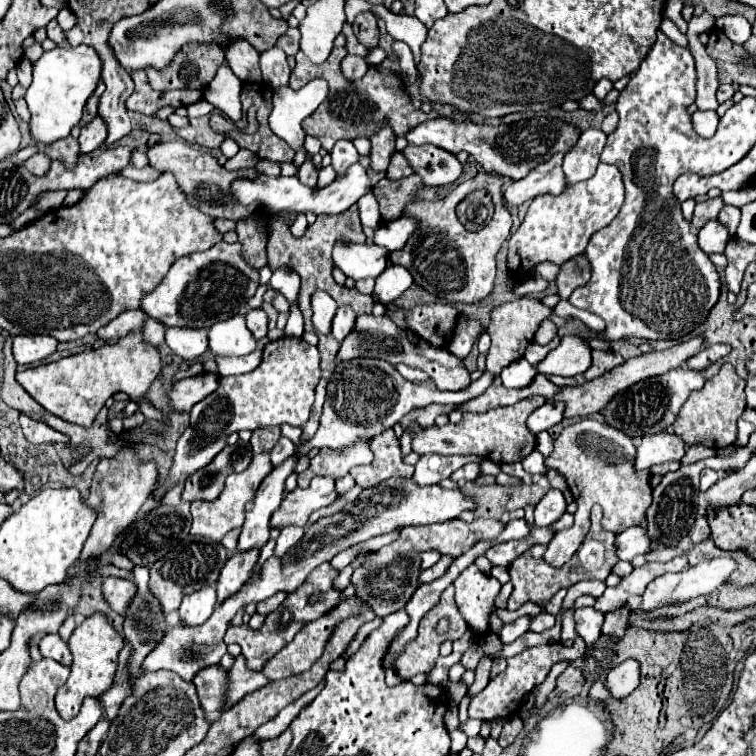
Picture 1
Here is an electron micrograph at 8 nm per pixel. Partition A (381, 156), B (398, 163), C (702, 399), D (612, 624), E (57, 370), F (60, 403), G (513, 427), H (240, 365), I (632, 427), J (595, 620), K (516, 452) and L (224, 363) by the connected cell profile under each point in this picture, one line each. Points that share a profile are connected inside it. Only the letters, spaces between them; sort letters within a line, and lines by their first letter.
A
B
C
D
E F
G K
H L
I
J

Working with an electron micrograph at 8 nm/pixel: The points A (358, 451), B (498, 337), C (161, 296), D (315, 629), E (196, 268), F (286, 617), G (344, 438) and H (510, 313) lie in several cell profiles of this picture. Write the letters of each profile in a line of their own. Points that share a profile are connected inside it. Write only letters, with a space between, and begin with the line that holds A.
A
B H
C E
D
F
G

